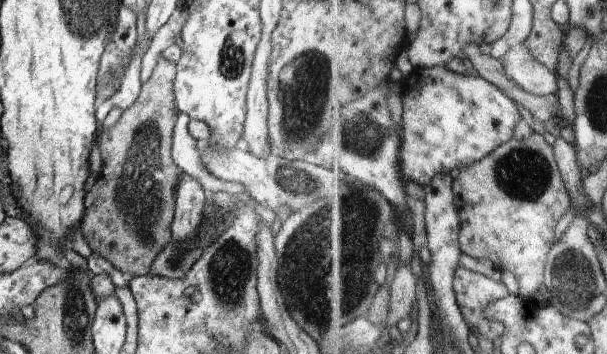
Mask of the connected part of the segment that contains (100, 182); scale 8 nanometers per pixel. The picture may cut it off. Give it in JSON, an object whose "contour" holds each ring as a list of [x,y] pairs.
{"contour":[[[161,54],[147,82],[142,84],[137,102],[124,110],[115,126],[97,135],[102,168],[85,197],[85,216],[81,233],[92,253],[96,253],[123,274],[138,277],[150,274],[150,268],[161,250],[172,242],[171,223],[175,214],[176,187],[184,170],[172,158],[172,132],[178,117],[173,98],[176,64],[167,62]]]}

